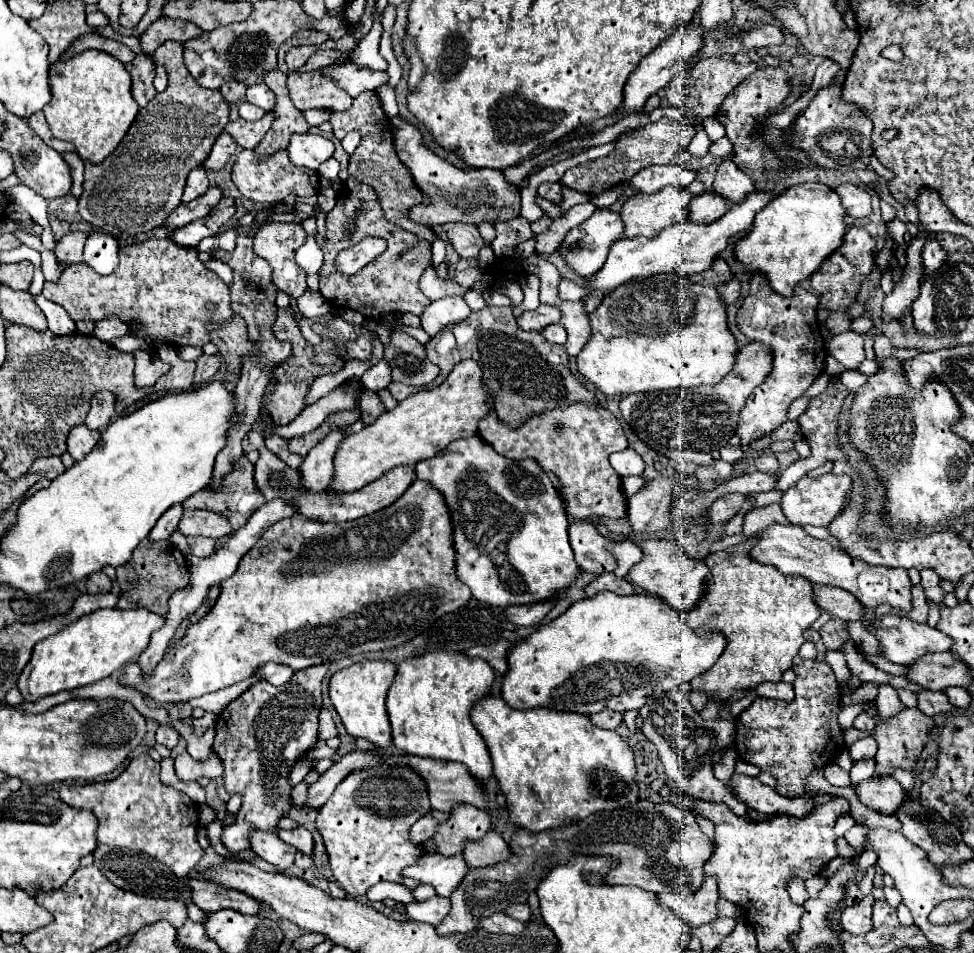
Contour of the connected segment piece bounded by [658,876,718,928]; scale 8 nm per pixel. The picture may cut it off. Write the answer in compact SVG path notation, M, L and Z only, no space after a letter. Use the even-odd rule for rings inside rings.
M706 876L706 882L702 884L700 892L692 896L680 896L680 894L658 894L658 900L664 906L670 906L682 920L686 920L690 926L702 926L718 918L718 892L716 892L716 880Z

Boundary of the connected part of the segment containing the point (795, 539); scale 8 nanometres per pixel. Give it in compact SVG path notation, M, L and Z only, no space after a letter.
M774 524L760 532L760 542L752 548L752 558L776 566L782 574L800 574L814 584L830 584L848 590L854 594L862 606L874 608L878 604L888 604L892 608L912 610L912 584L908 572L904 568L888 568L888 566L872 566L864 560L852 558L840 548L828 544L826 540L818 540L808 536L800 526L780 526Z

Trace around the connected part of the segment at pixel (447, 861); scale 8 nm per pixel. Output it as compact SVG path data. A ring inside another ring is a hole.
M426 854L416 866L404 868L404 876L416 878L422 884L432 884L438 896L450 896L468 872L468 864L462 854L444 856L444 854Z

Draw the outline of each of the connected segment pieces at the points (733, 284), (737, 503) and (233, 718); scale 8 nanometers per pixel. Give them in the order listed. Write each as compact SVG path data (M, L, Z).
M732 278L730 282L720 284L716 290L722 294L722 298L724 298L726 304L732 304L732 302L738 300L738 296L740 296L740 288L742 288L740 280L738 280L738 278Z
M726 494L722 498L718 498L710 510L708 510L708 516L710 516L710 522L712 524L718 524L718 522L728 522L732 516L736 516L736 512L740 510L742 502L746 500L744 494Z
M318 664L300 670L292 682L280 688L262 680L216 716L212 750L224 764L224 788L230 796L242 796L242 808L236 820L222 832L222 844L230 852L250 850L250 834L254 830L278 830L280 818L288 816L288 810L294 806L288 774L306 750L318 742L318 712L322 708L320 684L328 666L330 664Z

